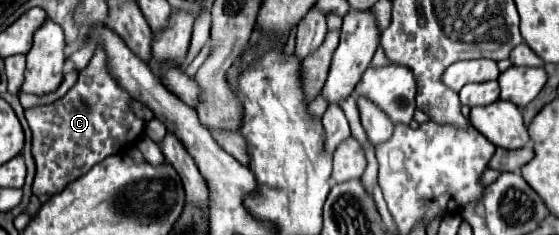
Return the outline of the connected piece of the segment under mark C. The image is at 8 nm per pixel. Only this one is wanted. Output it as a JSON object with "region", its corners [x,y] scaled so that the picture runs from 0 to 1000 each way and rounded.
{"region":[[[175,204],[161,272],[143,306],[136,366],[114,417],[100,426],[100,443],[47,468],[47,511],[57,553],[57,664],[64,681],[61,826],[107,817],[190,664],[218,647],[218,604],[243,604],[258,553],[258,519],[229,460],[233,426],[208,340],[197,340],[190,230]]]}

